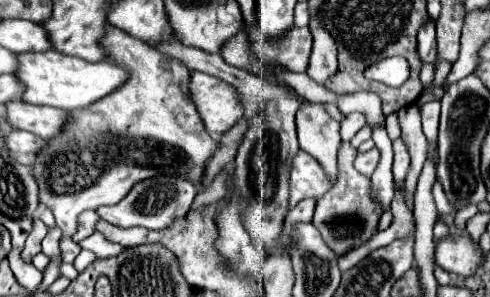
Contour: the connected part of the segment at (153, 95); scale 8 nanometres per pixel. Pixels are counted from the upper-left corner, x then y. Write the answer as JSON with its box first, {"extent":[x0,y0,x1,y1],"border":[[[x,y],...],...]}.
{"extent":[34,25,218,237],"border":[[[112,25],[106,27],[102,43],[110,61],[128,69],[130,79],[88,109],[72,111],[70,125],[38,153],[34,163],[40,203],[54,211],[64,237],[74,235],[82,211],[116,205],[132,191],[132,185],[144,179],[176,175],[200,189],[206,163],[218,147],[218,141],[208,135],[194,101],[182,89],[182,81],[190,81],[192,73],[184,63],[160,55],[148,43]]]}

